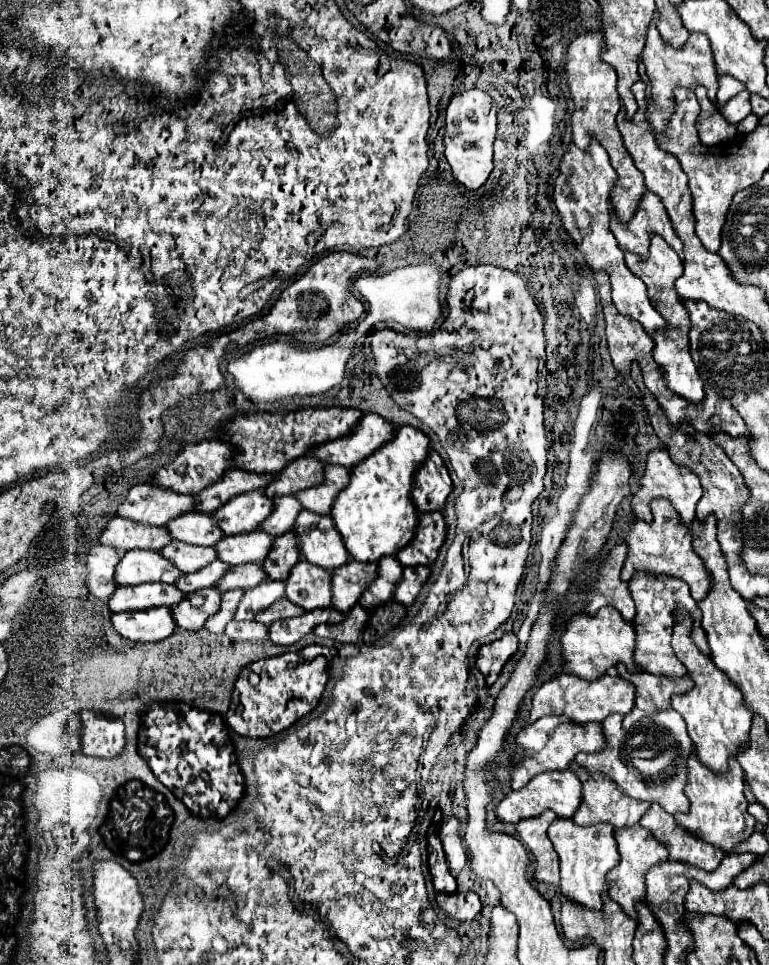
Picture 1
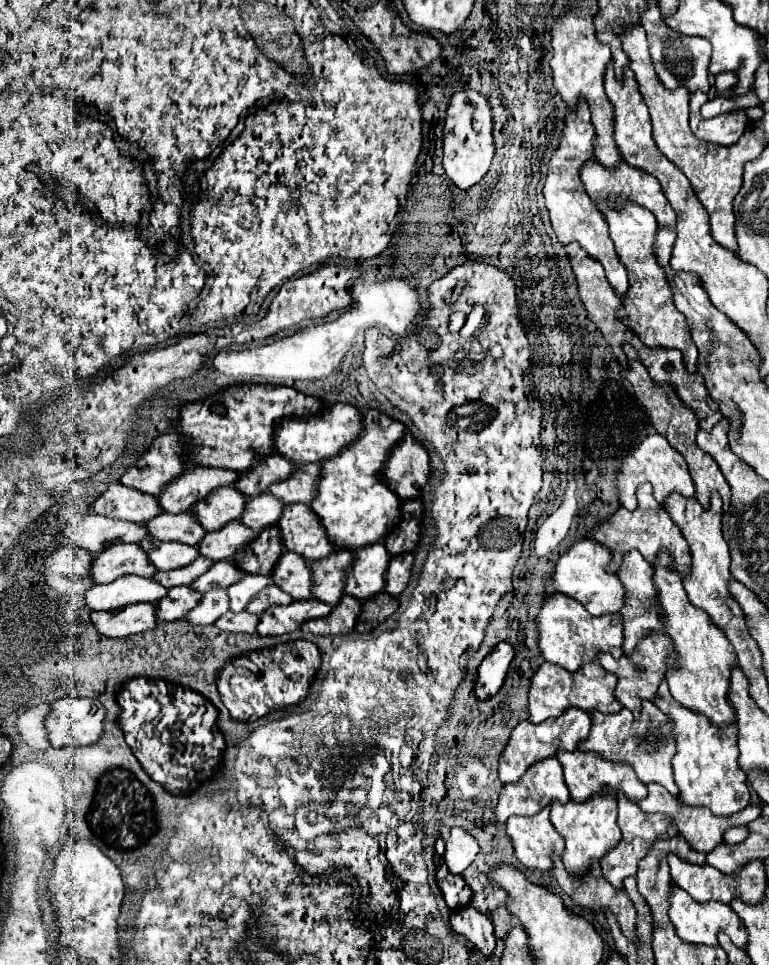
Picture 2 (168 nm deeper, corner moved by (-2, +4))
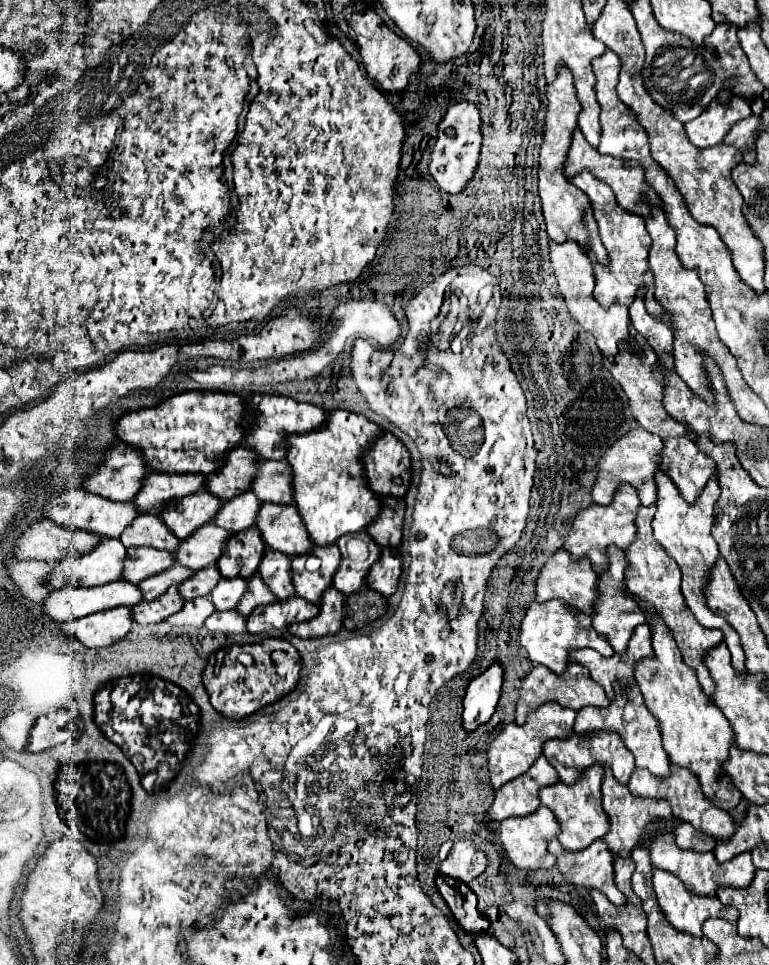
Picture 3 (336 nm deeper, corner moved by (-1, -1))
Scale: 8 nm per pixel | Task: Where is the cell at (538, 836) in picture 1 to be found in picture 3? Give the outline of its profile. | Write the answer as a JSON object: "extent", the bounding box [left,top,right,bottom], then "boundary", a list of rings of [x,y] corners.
{"extent":[500,806,560,870],"boundary":[[[540,806],[530,816],[524,816],[524,818],[508,818],[508,820],[500,822],[500,842],[502,842],[502,848],[506,850],[506,854],[512,860],[512,864],[516,868],[524,868],[524,870],[552,868],[556,864],[556,858],[550,856],[546,848],[548,848],[550,840],[556,838],[558,834],[560,834],[560,826],[558,826],[554,814],[546,806]]]}

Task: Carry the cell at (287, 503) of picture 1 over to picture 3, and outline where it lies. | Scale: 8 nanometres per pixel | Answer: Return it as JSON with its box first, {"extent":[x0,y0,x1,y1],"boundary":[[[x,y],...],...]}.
{"extent":[214,494,262,530],"boundary":[[[240,494],[232,500],[226,500],[220,514],[214,518],[218,526],[224,526],[226,530],[246,530],[256,524],[256,516],[260,512],[262,502],[256,498],[256,494]]]}

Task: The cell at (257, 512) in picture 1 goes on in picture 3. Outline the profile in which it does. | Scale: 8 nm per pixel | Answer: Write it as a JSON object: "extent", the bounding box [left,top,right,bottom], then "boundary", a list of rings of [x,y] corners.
{"extent":[162,490,220,540],"boundary":[[[204,490],[200,494],[192,494],[192,498],[182,498],[180,502],[168,506],[168,510],[164,510],[162,514],[162,520],[168,524],[168,528],[174,530],[180,540],[184,540],[200,526],[212,522],[220,508],[220,498]]]}

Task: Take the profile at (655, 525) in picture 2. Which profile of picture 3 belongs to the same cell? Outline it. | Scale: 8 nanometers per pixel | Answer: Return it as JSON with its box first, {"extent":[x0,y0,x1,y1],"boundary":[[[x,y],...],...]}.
{"extent":[564,484,640,574],"boundary":[[[622,484],[620,490],[614,496],[614,502],[610,506],[600,506],[592,504],[590,508],[582,510],[572,524],[572,530],[568,534],[568,540],[564,542],[564,548],[572,554],[574,560],[578,560],[582,554],[588,554],[592,560],[592,568],[596,574],[604,574],[608,570],[608,546],[616,544],[622,550],[628,550],[632,542],[636,542],[638,532],[636,532],[636,512],[640,508],[640,498],[638,490],[630,484]]]}

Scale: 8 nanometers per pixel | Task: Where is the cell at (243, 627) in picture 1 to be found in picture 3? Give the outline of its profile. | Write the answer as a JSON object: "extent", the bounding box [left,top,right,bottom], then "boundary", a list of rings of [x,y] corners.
{"extent":[204,610,246,634],"boundary":[[[236,610],[214,612],[206,620],[204,626],[212,632],[222,632],[222,634],[244,634],[246,632],[246,620]]]}

